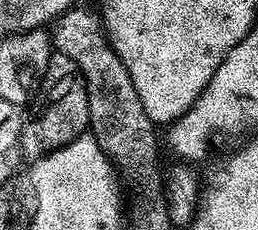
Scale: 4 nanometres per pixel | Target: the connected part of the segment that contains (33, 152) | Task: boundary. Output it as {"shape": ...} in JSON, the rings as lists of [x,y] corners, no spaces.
{"shape":[[[52,51],[49,66],[45,70],[43,81],[39,84],[34,104],[35,113],[32,116],[30,113],[29,119],[24,123],[19,143],[22,155],[26,159],[28,156],[28,161],[34,162],[39,157],[73,142],[88,131],[91,119],[89,118],[89,98],[85,90],[85,78],[77,62],[73,62],[71,56]]]}

